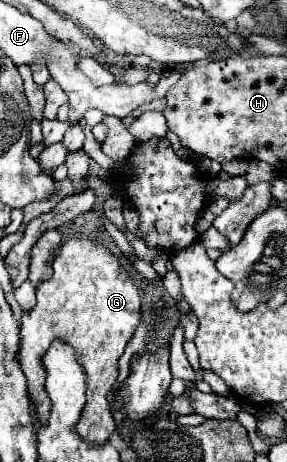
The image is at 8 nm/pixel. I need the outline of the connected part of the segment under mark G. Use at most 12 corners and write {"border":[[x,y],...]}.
{"border":[[93,240],[59,246],[21,316],[29,398],[49,418],[53,340],[87,376],[77,434],[105,444],[107,394],[141,322],[139,292]]}

